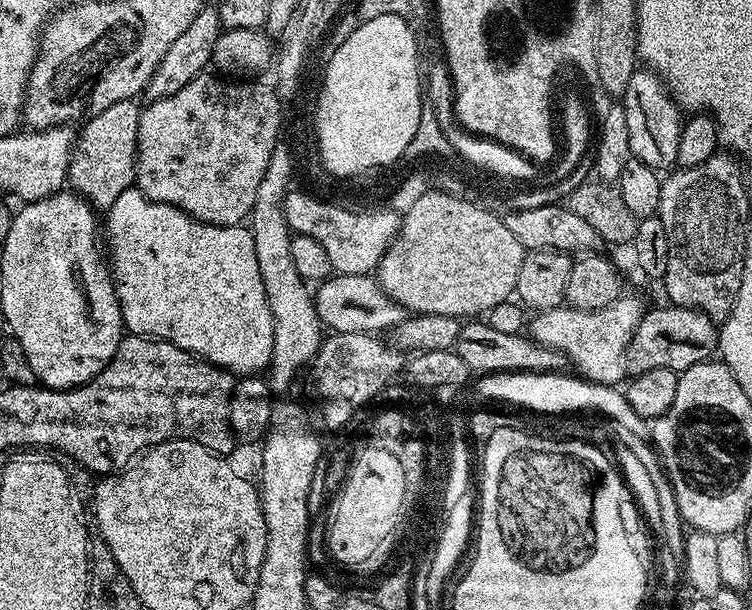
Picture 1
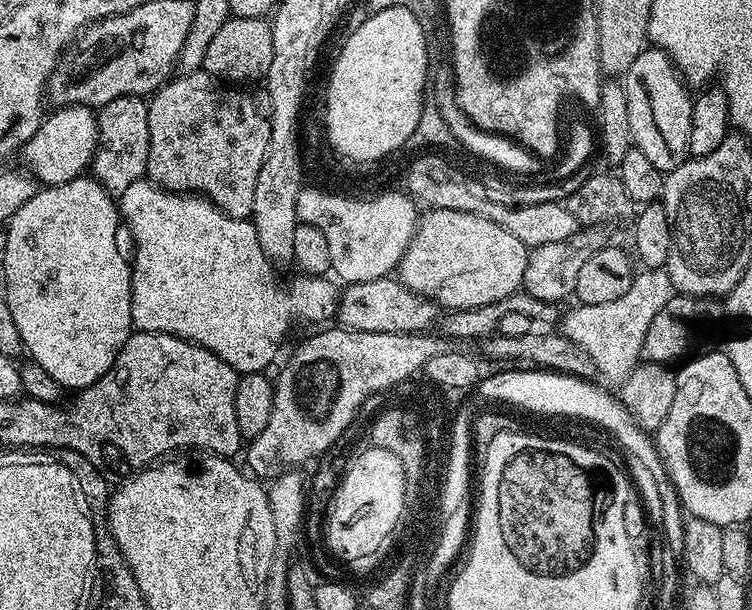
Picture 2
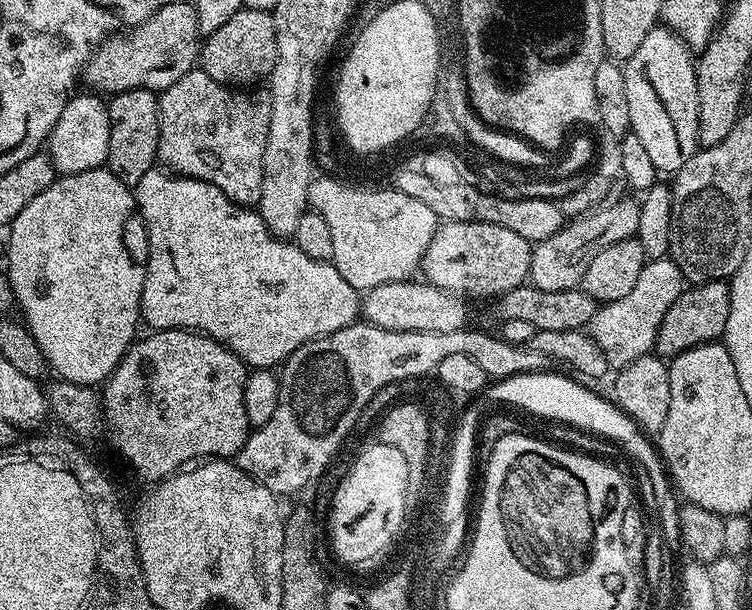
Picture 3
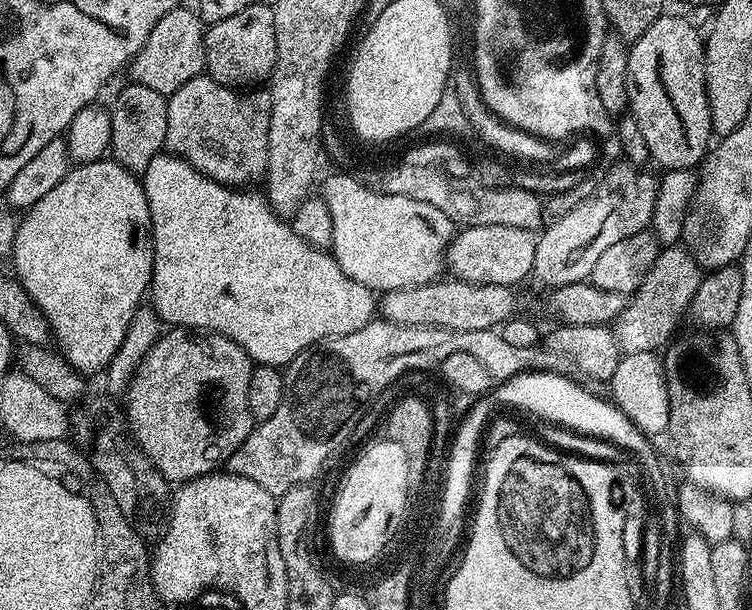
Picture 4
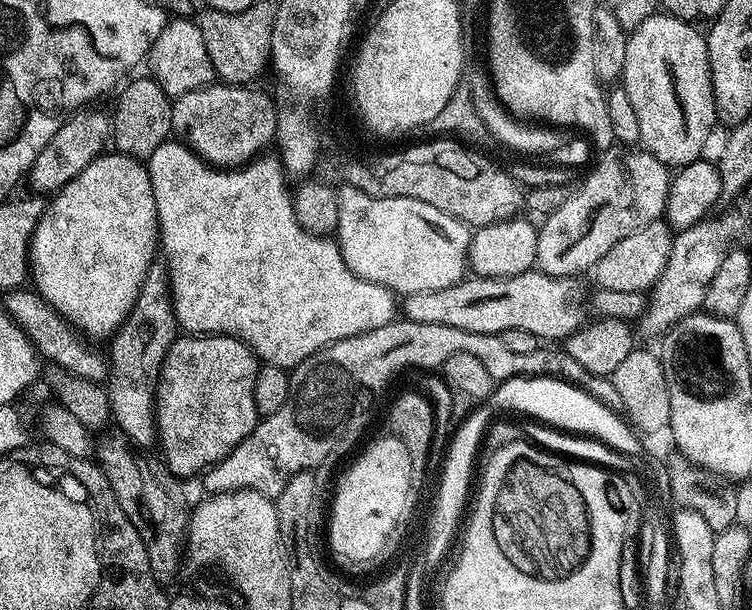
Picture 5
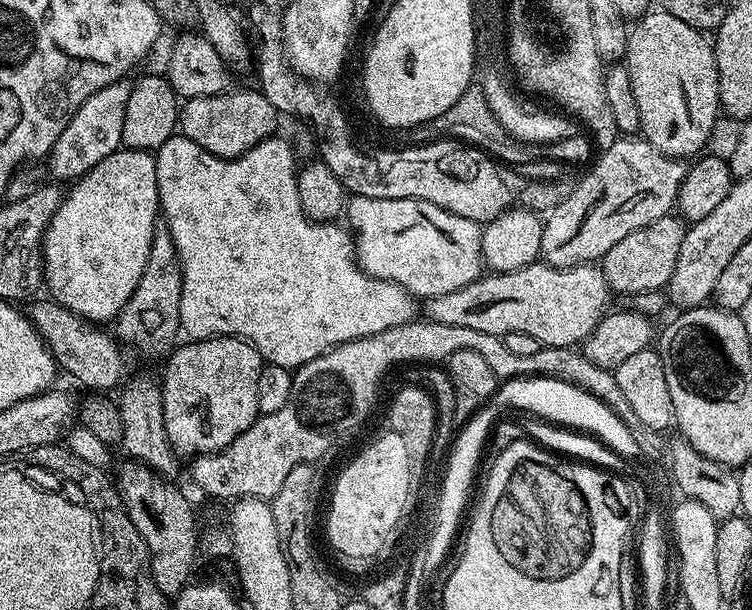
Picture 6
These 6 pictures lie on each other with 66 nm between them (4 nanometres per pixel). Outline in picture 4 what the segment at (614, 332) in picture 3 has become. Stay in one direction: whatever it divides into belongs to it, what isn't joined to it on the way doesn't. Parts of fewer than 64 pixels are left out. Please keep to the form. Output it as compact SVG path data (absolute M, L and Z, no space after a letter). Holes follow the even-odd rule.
M665 247L656 257L650 274L646 274L644 284L627 301L624 312L614 321L616 341L620 343L621 353L659 353L673 339L680 319L685 319L701 279L702 269L696 263L696 259L688 253L687 248Z

